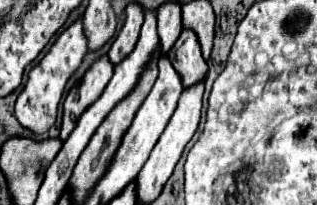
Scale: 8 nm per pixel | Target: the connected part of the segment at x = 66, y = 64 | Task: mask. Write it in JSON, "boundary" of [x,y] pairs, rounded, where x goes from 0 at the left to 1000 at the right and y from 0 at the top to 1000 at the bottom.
{"boundary":[[[252,93],[177,190],[177,210],[139,268],[139,288],[95,346],[88,405],[50,493],[50,580],[63,590],[69,620],[95,629],[101,649],[145,649],[170,610],[202,424],[215,385],[240,356],[240,337],[252,327],[265,259],[271,259],[271,180],[265,180],[259,93]]]}

